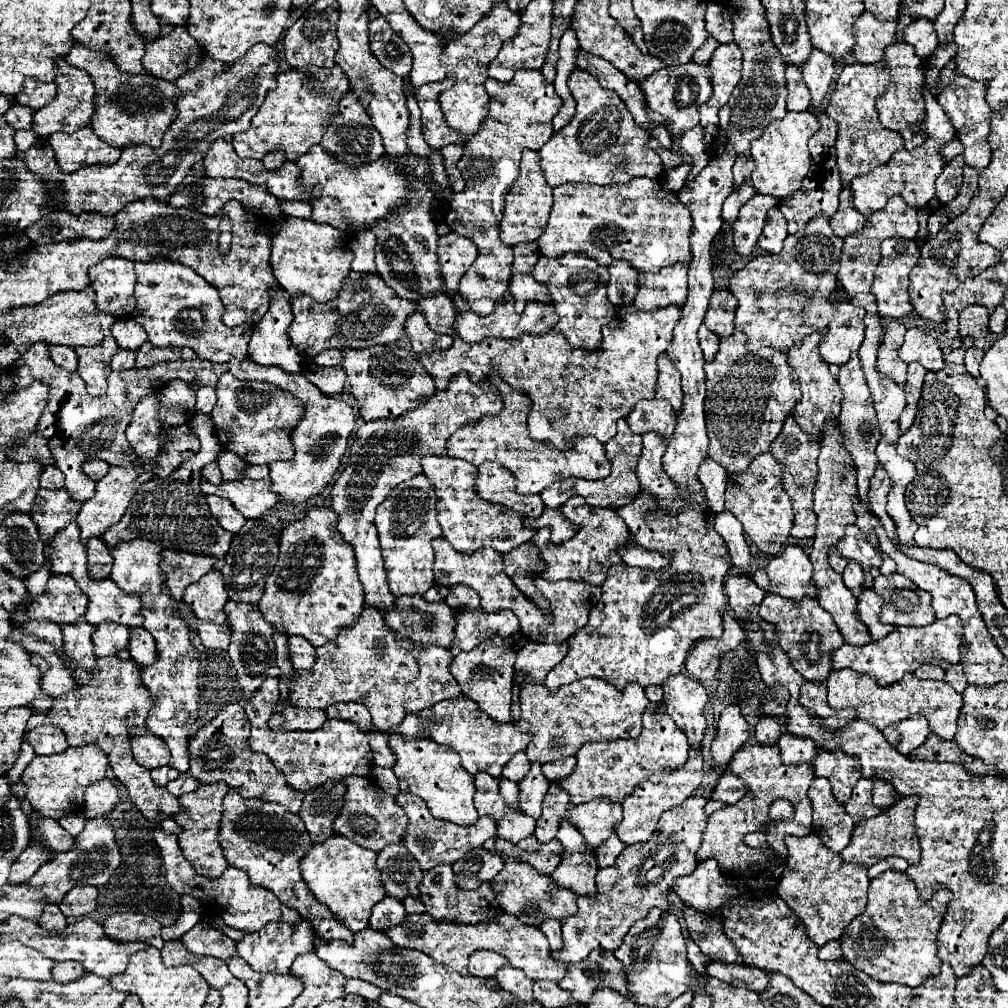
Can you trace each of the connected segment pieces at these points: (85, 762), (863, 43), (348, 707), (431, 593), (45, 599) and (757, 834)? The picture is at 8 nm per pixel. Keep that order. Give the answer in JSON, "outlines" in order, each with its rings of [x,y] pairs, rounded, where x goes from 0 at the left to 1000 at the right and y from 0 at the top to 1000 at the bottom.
{"outlines":[[[[68,741],[68,745],[63,745],[59,749],[35,749],[33,755],[27,759],[25,767],[21,769],[21,775],[27,779],[27,795],[33,799],[35,805],[39,805],[43,811],[61,813],[66,807],[78,807],[82,805],[82,787],[84,781],[104,773],[108,757],[106,751],[98,741]]],[[[858,10],[846,25],[846,33],[850,39],[846,47],[848,61],[858,64],[874,61],[878,47],[888,41],[888,29],[890,21],[872,21],[863,11]]],[[[334,697],[330,701],[326,701],[324,711],[336,711],[336,713],[344,713],[344,715],[352,715],[356,719],[360,719],[360,713],[356,709],[366,709],[364,701],[358,697]]],[[[430,580],[430,582],[420,590],[420,594],[422,594],[422,596],[426,596],[426,598],[430,598],[430,596],[439,596],[439,594],[443,592],[443,588],[445,588],[445,582]]],[[[70,570],[49,572],[43,588],[31,596],[27,610],[33,614],[49,614],[55,618],[72,618],[76,612],[84,610],[86,590],[72,578]]],[[[755,822],[755,824],[747,824],[747,826],[743,826],[743,828],[739,828],[739,836],[743,838],[743,840],[749,840],[749,842],[761,842],[761,832],[759,832],[759,824]]]]}

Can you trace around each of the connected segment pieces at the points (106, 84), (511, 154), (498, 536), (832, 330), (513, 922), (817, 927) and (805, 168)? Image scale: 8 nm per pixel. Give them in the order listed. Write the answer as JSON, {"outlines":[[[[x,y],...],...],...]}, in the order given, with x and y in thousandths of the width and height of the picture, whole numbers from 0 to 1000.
{"outlines":[[[[74,43],[66,55],[66,63],[84,68],[94,84],[94,112],[90,118],[92,132],[110,146],[124,148],[130,144],[158,146],[164,128],[172,122],[176,110],[172,96],[178,88],[170,80],[156,78],[152,74],[128,74],[120,72],[110,59],[96,55],[92,49]]],[[[517,68],[503,82],[483,78],[481,88],[487,96],[485,114],[479,118],[475,130],[467,136],[467,140],[459,144],[461,154],[453,162],[453,168],[457,170],[463,186],[461,189],[449,193],[445,211],[441,215],[441,221],[447,225],[447,229],[469,237],[475,247],[469,265],[463,267],[455,283],[459,297],[467,303],[467,309],[475,313],[485,313],[491,307],[493,299],[501,299],[503,283],[507,277],[509,247],[495,237],[495,219],[499,213],[501,189],[505,189],[515,174],[517,150],[535,150],[545,140],[549,134],[547,120],[559,104],[557,96],[549,88],[549,82],[543,82],[537,70]]],[[[422,451],[418,455],[420,471],[428,477],[434,487],[434,515],[439,525],[439,535],[443,535],[455,549],[467,549],[477,543],[487,543],[495,549],[509,547],[521,537],[527,537],[531,525],[519,521],[519,513],[509,507],[501,507],[499,501],[487,501],[479,497],[469,485],[473,475],[473,463],[439,451]]],[[[813,213],[797,229],[793,229],[789,233],[783,233],[779,237],[779,243],[777,243],[775,251],[747,255],[739,263],[739,267],[727,271],[725,291],[733,299],[733,307],[729,309],[729,324],[739,330],[743,346],[767,344],[771,348],[781,350],[785,344],[793,344],[797,340],[799,332],[805,332],[807,328],[816,328],[818,326],[820,332],[813,340],[814,356],[818,356],[818,360],[822,360],[822,362],[838,362],[842,358],[844,350],[850,348],[854,344],[856,336],[858,336],[856,315],[859,310],[856,306],[849,305],[841,300],[826,303],[822,299],[822,291],[830,283],[830,273],[828,271],[832,269],[834,247],[836,247],[836,237],[826,233],[822,217]]],[[[414,906],[414,908],[404,908],[402,916],[394,918],[390,922],[382,922],[380,926],[386,928],[386,932],[394,939],[420,943],[422,947],[430,949],[432,953],[441,955],[445,959],[445,963],[455,963],[457,967],[465,965],[465,947],[471,943],[477,943],[477,941],[485,941],[485,943],[499,947],[507,959],[521,963],[521,967],[525,967],[525,971],[529,971],[529,973],[545,971],[545,973],[553,975],[561,969],[561,963],[563,963],[561,955],[555,955],[547,949],[545,936],[541,932],[541,928],[537,926],[537,922],[533,922],[529,918],[521,918],[505,906],[497,906],[497,908],[493,908],[493,912],[485,912],[485,914],[473,916],[473,918],[441,916],[441,912],[430,912],[426,906]]],[[[811,828],[779,830],[781,858],[771,878],[771,888],[799,916],[801,928],[814,939],[822,934],[832,934],[838,920],[856,906],[862,880],[858,858],[842,858],[830,846],[822,844]]],[[[783,110],[777,118],[765,120],[763,128],[759,128],[757,134],[745,142],[745,156],[751,162],[751,168],[745,172],[745,180],[753,193],[765,193],[775,199],[795,186],[795,180],[801,176],[805,166],[801,140],[809,130],[813,130],[813,122],[807,112]]]]}

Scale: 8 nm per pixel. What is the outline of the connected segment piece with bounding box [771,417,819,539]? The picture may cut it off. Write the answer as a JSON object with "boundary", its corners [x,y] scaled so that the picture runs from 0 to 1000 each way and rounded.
{"boundary":[[[787,414],[779,416],[777,428],[771,432],[771,436],[765,441],[765,451],[777,461],[777,485],[785,493],[789,517],[785,523],[785,533],[789,535],[805,535],[809,533],[809,509],[807,509],[807,485],[811,477],[811,451],[813,451],[813,439],[805,438],[803,432],[791,424]]]}

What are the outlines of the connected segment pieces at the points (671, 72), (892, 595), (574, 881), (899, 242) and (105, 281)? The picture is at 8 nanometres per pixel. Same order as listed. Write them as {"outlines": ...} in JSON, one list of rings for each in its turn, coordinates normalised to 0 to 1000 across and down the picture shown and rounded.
{"outlines":[[[[686,61],[680,64],[650,70],[646,76],[638,78],[636,84],[644,106],[664,120],[666,134],[674,134],[693,122],[693,106],[705,96],[705,70],[701,64],[691,64]]],[[[886,568],[882,572],[872,570],[868,572],[866,584],[880,594],[874,608],[876,618],[918,622],[928,616],[922,590],[904,578],[904,574],[898,574],[892,568]]],[[[559,814],[553,826],[553,832],[559,836],[561,846],[547,868],[553,880],[561,880],[570,888],[592,888],[590,868],[592,868],[592,852],[590,846],[580,836],[580,830],[568,820],[568,816]]],[[[878,237],[874,241],[874,261],[868,269],[866,279],[866,293],[870,295],[870,309],[876,316],[896,316],[904,313],[906,303],[902,301],[902,269],[910,263],[914,251],[910,239],[898,241],[896,237]]],[[[106,255],[88,267],[88,279],[94,287],[96,307],[116,316],[130,314],[134,307],[132,259],[120,255]]]]}

